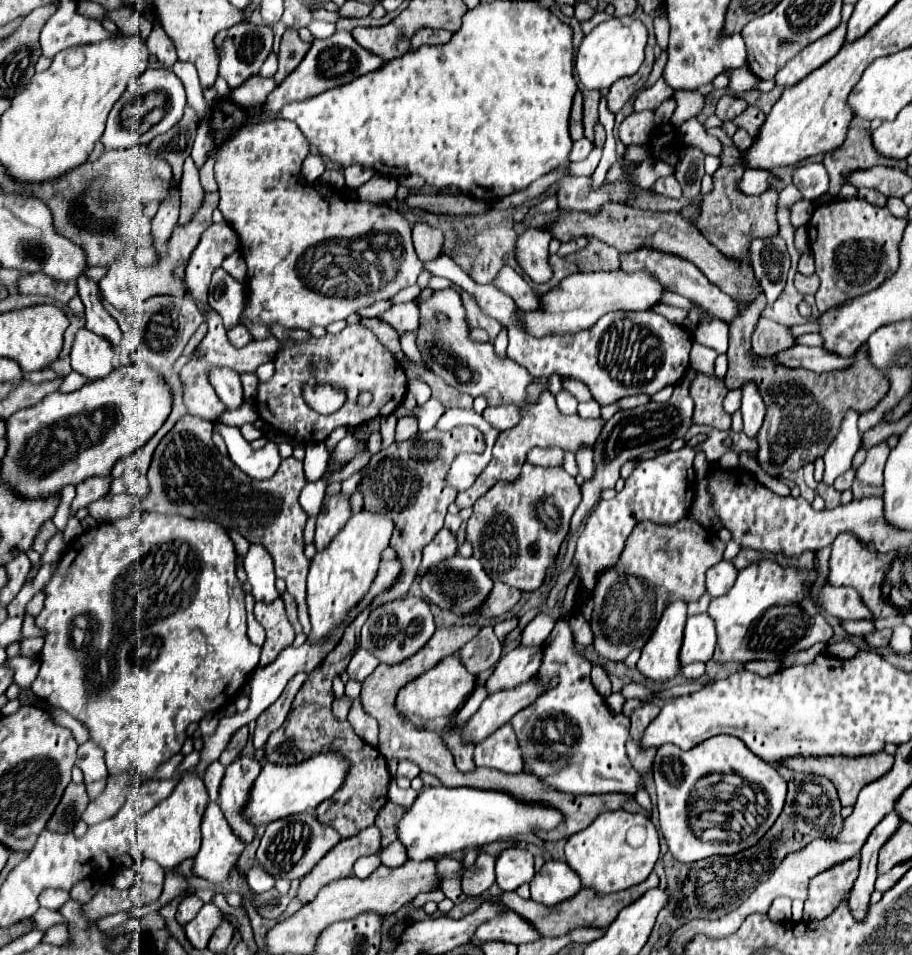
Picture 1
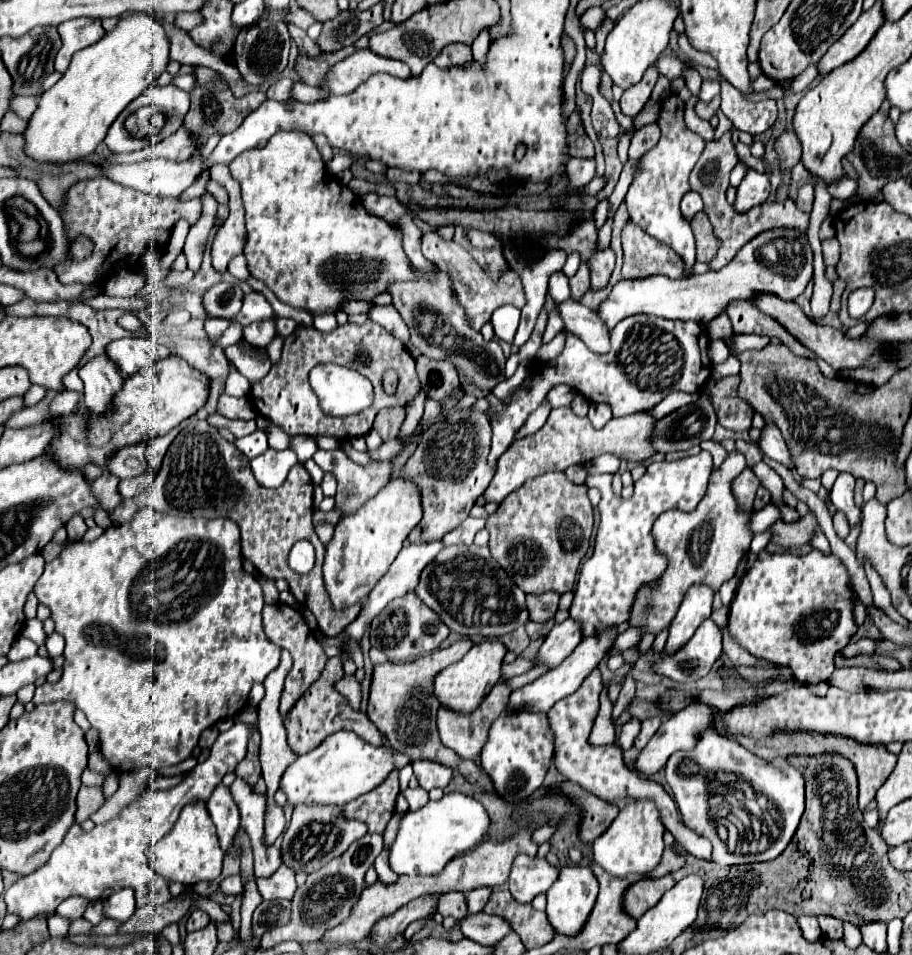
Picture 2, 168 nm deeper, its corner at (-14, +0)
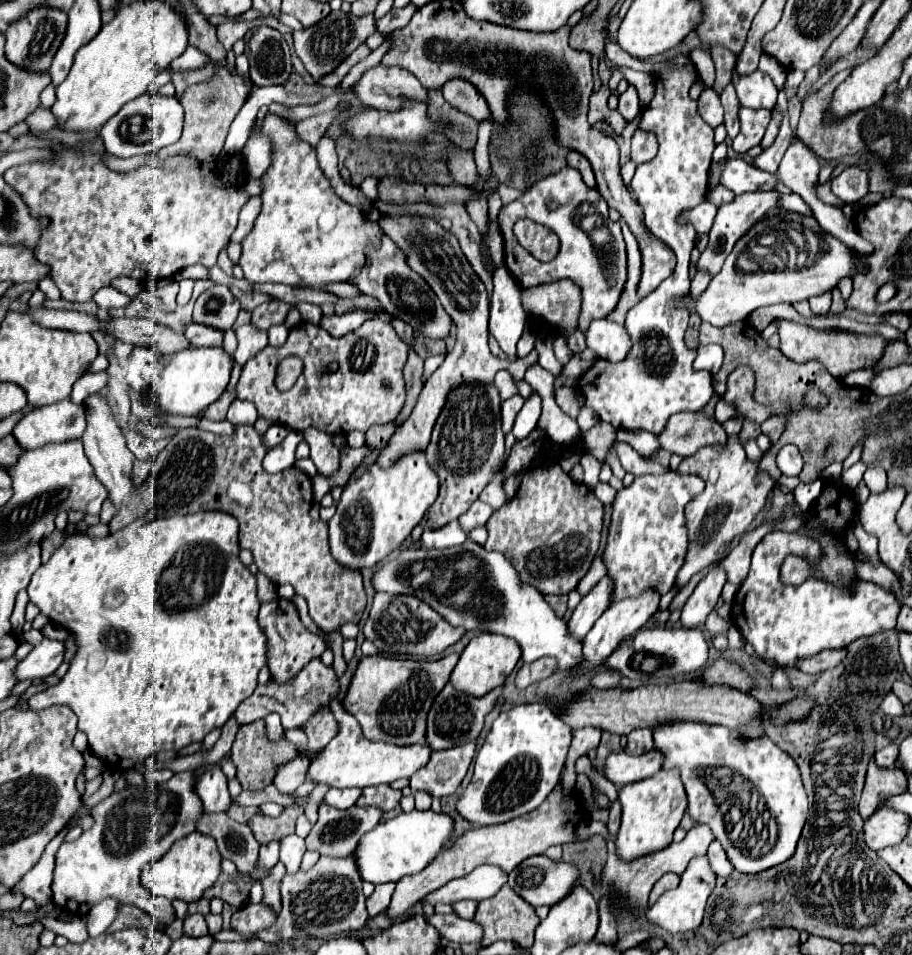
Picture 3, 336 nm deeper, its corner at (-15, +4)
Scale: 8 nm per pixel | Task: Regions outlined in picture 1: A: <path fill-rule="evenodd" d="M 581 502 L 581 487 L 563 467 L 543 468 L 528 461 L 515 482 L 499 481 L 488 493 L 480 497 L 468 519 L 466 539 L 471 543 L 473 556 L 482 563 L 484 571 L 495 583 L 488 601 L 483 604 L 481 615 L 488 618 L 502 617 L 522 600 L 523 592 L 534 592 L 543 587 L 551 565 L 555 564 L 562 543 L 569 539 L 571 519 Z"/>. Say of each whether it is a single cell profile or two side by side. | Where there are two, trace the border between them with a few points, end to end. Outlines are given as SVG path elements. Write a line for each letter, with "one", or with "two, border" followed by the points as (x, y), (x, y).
A: two, border (494, 582), (502, 581), (523, 591)

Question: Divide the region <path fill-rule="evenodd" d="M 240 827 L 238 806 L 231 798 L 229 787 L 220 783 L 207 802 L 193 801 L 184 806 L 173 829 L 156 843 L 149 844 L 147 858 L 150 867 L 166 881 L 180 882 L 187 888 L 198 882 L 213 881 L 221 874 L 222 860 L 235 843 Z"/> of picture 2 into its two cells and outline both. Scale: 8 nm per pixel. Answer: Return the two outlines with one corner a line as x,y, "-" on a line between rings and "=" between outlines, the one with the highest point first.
218,784
206,802
206,807
216,827
221,849
224,853
228,853
228,849
235,843
236,832
241,827
240,811
231,798
229,787
=
193,801
184,806
173,829
156,843
149,844
147,849
149,864
155,873
166,881
180,882
187,888
198,882
215,880
221,874
225,854
204,801

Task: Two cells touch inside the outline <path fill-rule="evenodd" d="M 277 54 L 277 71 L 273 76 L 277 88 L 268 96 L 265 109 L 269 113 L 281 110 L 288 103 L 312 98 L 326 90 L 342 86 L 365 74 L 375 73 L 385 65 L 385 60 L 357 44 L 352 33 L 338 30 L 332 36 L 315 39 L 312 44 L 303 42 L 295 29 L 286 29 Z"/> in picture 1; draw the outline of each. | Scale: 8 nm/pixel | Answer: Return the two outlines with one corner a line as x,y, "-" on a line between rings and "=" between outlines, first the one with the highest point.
286,29
280,42
280,53
277,54
277,71
273,76
275,82
282,83
290,72
294,72
310,47
310,43
301,40
297,30
=
338,30
330,37
313,41
306,57
300,62
296,70
290,72
282,83
277,83
277,88
270,93
265,102
265,109
269,113
280,111
281,107
286,106
288,103
312,98
312,96
317,96
322,92
326,92
326,90
348,84
355,78
375,73
384,65
385,60
361,48
350,31

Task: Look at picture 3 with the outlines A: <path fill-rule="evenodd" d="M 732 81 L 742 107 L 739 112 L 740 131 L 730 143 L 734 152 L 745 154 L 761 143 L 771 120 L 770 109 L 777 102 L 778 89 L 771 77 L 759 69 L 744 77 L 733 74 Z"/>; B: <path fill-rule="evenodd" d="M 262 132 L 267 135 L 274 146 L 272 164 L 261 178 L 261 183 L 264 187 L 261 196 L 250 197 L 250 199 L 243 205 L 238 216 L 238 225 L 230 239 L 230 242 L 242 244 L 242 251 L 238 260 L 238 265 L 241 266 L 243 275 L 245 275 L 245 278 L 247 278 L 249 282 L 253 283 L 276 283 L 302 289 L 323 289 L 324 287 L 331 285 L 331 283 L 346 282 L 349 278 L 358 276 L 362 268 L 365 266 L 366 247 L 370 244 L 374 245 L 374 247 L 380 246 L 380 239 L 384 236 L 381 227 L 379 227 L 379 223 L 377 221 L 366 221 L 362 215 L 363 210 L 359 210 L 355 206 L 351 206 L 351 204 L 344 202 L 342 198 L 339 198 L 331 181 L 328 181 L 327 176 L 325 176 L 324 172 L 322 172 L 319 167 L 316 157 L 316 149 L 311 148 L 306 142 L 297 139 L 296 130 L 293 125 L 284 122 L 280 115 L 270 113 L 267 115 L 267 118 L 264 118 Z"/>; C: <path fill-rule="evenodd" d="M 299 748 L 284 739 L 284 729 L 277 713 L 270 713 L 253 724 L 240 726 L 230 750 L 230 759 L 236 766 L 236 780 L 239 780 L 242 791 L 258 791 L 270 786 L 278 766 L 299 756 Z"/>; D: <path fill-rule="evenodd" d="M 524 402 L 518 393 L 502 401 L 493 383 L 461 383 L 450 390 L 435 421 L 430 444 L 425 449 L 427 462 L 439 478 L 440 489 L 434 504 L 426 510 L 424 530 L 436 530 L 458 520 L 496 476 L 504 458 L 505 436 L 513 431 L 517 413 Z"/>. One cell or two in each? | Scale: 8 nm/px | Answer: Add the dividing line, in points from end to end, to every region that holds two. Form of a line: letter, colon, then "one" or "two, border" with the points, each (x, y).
A: two, border (742, 107), (756, 109), (769, 109)
B: two, border (260, 197), (261, 208), (253, 226), (241, 242)
C: two, border (264, 719), (266, 735), (271, 740), (283, 739)
D: two, border (502, 401), (501, 431), (505, 435)

